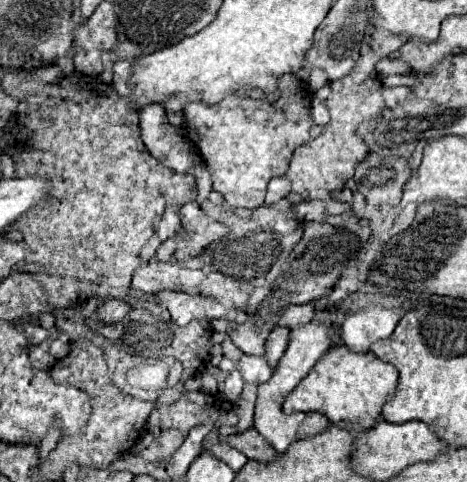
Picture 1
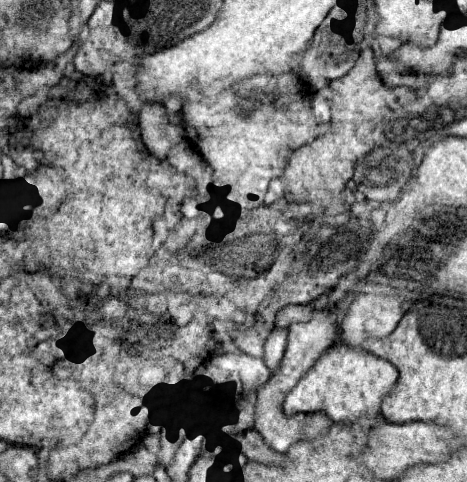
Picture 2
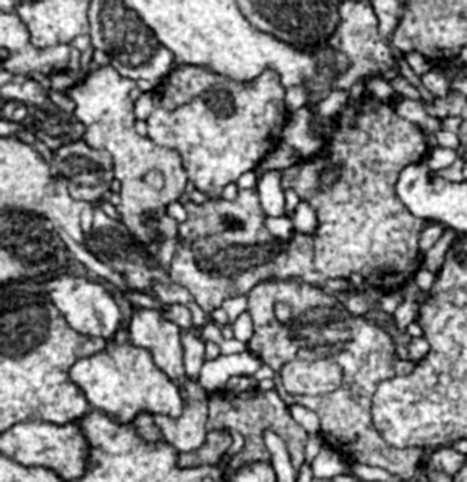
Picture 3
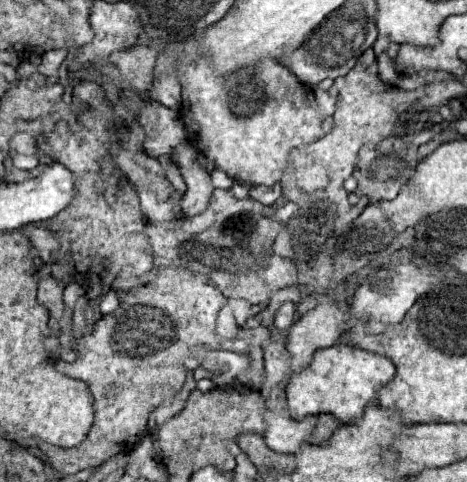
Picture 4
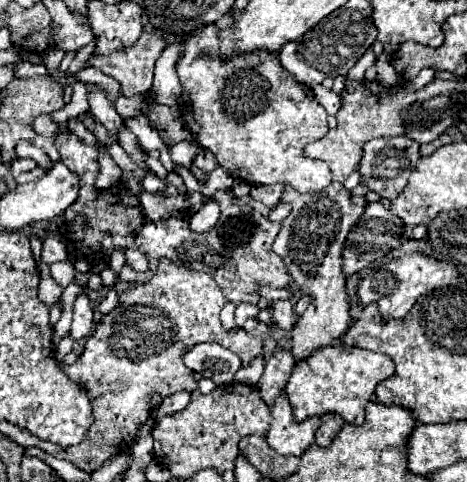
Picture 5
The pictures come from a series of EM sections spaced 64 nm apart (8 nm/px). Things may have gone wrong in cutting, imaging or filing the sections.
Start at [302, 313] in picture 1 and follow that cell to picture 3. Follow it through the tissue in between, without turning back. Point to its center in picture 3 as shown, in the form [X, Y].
[177, 313]

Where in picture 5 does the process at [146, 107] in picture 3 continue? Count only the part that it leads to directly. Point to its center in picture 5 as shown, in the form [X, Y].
[325, 96]

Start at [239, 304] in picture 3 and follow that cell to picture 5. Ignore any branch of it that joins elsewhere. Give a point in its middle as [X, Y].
[242, 311]

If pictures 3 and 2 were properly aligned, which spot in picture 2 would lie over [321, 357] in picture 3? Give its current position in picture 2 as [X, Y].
[145, 357]

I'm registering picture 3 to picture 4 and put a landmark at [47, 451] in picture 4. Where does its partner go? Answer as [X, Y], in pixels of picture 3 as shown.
[419, 451]

